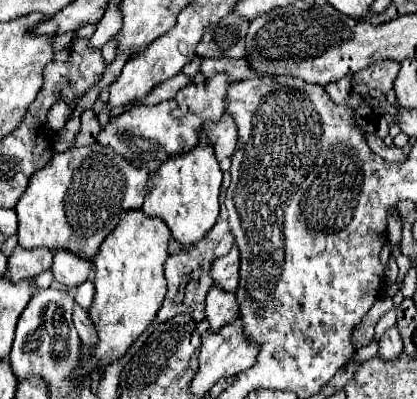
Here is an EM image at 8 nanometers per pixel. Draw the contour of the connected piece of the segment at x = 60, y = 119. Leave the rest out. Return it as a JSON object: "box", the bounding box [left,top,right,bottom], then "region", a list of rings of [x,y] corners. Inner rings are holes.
{"box":[48,101,70,131],"region":[[[56,101],[48,111],[48,127],[52,131],[60,131],[68,119],[70,119],[68,105],[64,101]]]}

